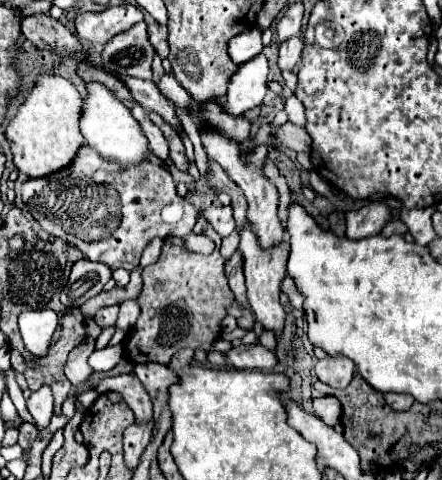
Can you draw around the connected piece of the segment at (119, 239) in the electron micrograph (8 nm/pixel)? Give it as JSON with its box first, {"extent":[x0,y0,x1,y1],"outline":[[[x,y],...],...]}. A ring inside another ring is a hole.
{"extent":[21,145,215,271],"outline":[[[81,145],[77,155],[71,159],[71,163],[65,169],[45,177],[27,179],[21,187],[21,197],[27,211],[33,215],[35,221],[39,221],[43,231],[63,239],[69,245],[75,245],[87,259],[103,261],[111,269],[123,267],[127,271],[133,271],[139,265],[139,257],[143,249],[155,237],[163,237],[163,239],[179,237],[189,251],[197,251],[203,255],[213,253],[215,243],[207,235],[193,231],[193,225],[197,221],[197,209],[187,199],[177,195],[171,173],[157,163],[145,165],[145,171],[147,171],[147,177],[145,181],[141,181],[141,175],[137,173],[137,169],[127,169],[127,171],[117,169],[115,165],[101,161],[101,157],[93,153],[93,149],[89,149],[87,145]]]}

